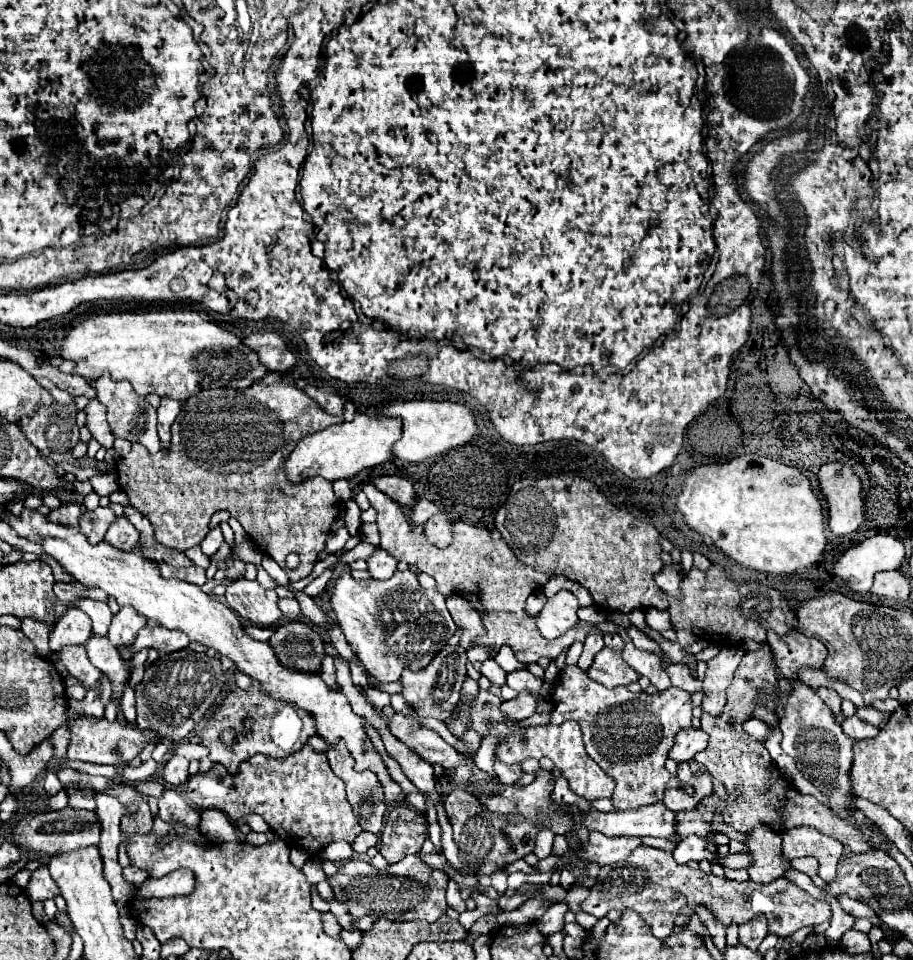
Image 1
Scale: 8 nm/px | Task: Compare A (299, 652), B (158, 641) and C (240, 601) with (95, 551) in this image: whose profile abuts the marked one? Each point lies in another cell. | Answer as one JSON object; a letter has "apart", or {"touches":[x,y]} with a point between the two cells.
{"A":{"touches":[288,666]},"B":{"touches":[175,629]},"C":{"touches":[233,610]}}

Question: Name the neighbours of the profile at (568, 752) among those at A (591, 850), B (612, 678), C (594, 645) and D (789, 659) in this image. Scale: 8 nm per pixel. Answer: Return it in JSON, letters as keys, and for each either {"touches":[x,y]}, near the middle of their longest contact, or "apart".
{"A":"apart","B":"apart","C":"apart","D":"apart"}

